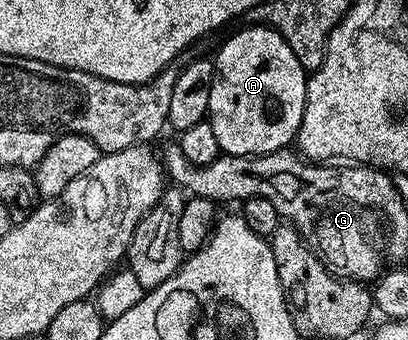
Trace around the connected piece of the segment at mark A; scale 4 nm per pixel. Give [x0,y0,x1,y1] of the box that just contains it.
[207,24,309,158]

